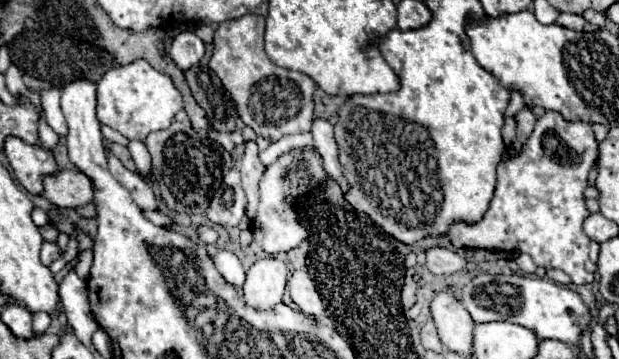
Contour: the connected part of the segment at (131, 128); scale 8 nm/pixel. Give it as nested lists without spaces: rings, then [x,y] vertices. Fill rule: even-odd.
[[[137,60],[127,66],[113,66],[97,82],[97,118],[119,130],[129,140],[145,140],[149,132],[167,128],[183,108],[179,90],[167,74],[157,72],[149,62]]]

